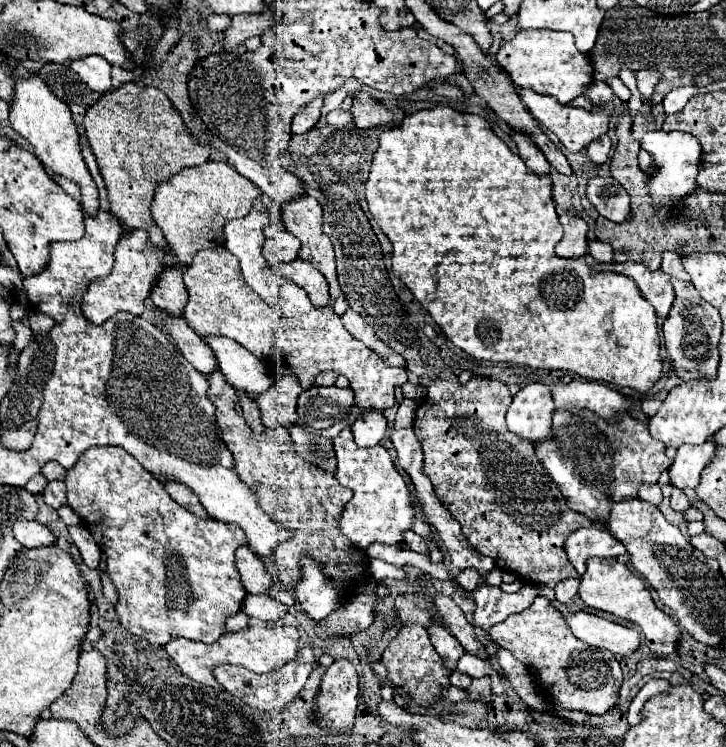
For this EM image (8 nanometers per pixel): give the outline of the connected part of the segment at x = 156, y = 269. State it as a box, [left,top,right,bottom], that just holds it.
[82,230,182,324]

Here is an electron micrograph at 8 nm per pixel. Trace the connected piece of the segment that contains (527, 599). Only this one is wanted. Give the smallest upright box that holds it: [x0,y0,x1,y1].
[472,584,538,634]

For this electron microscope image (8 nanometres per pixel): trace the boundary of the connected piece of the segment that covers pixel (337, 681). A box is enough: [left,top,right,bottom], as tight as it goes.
[316,658,358,730]

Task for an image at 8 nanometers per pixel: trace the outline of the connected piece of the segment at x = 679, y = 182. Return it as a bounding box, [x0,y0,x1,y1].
[642,130,702,208]

